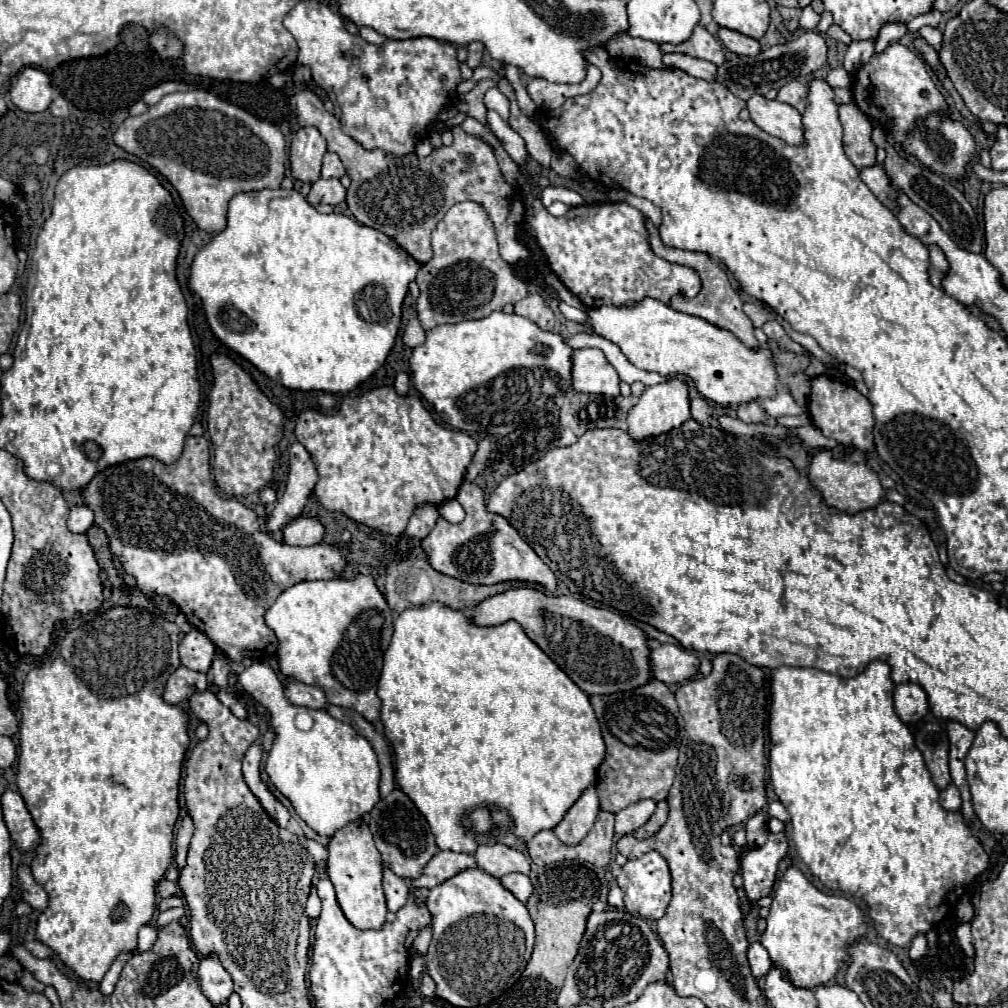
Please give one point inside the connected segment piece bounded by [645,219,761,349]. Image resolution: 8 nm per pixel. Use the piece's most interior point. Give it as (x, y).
(718, 303)

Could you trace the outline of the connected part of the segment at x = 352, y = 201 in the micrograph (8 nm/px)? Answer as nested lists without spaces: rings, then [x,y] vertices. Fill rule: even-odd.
[[[305,89],[291,95],[289,105],[295,109],[299,125],[317,127],[327,139],[327,149],[337,153],[343,161],[347,175],[351,177],[351,187],[347,189],[345,201],[353,217],[359,223],[391,237],[419,263],[427,263],[433,257],[429,241],[433,227],[443,219],[449,207],[461,201],[473,201],[485,207],[487,217],[495,227],[503,261],[517,263],[529,257],[527,247],[517,239],[517,223],[523,221],[523,201],[521,197],[515,197],[515,187],[503,179],[493,149],[485,141],[467,135],[459,127],[453,127],[455,141],[451,147],[433,149],[433,153],[421,161],[415,157],[415,153],[395,157],[381,149],[367,151],[355,139],[343,133],[341,123],[325,111],[323,103],[313,91]],[[389,179],[395,181],[395,189],[389,189]]]

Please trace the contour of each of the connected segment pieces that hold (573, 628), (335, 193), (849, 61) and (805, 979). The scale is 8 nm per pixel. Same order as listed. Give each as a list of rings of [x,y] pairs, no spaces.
[[[511,589],[485,599],[475,607],[477,625],[501,625],[517,621],[527,637],[547,653],[557,667],[587,695],[609,695],[645,685],[651,675],[647,667],[647,637],[619,613],[593,607],[573,597],[551,597],[533,589]]]
[[[317,179],[307,195],[309,205],[319,205],[319,203],[339,205],[343,199],[345,199],[345,187],[339,183],[339,179]]]
[[[875,39],[851,41],[851,45],[849,45],[847,53],[845,53],[845,63],[843,63],[847,73],[853,75],[853,67],[857,63],[865,63],[865,59],[869,59],[873,55],[873,49],[875,49]]]
[[[789,867],[775,883],[771,913],[765,923],[767,927],[759,941],[769,951],[773,967],[783,969],[789,981],[803,989],[815,989],[829,983],[847,959],[847,943],[857,941],[867,931],[863,913],[853,901],[821,893],[795,867]]]

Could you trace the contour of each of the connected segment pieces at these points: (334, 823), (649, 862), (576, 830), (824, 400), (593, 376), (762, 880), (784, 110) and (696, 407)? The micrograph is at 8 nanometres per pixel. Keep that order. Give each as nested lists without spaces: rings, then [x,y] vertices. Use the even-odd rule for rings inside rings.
[[[255,661],[251,667],[247,667],[239,675],[239,683],[243,685],[243,689],[247,693],[251,693],[271,713],[271,725],[273,725],[273,731],[275,731],[275,741],[273,741],[273,747],[271,747],[269,757],[267,757],[267,765],[265,765],[265,773],[267,773],[269,781],[273,783],[273,787],[281,795],[285,795],[291,801],[297,815],[315,833],[325,835],[325,837],[333,837],[335,831],[339,831],[347,823],[357,821],[363,815],[371,813],[371,809],[379,801],[379,763],[377,763],[377,755],[375,755],[375,751],[373,751],[373,747],[367,739],[363,739],[351,725],[339,721],[339,719],[333,719],[327,711],[313,711],[313,709],[309,711],[305,707],[295,707],[287,699],[283,685],[279,681],[279,675],[271,667],[267,667],[267,663]],[[303,711],[309,711],[309,715],[315,721],[309,731],[301,731],[301,729],[295,727],[295,717]]]
[[[649,851],[643,857],[629,859],[619,869],[619,889],[625,895],[625,909],[649,919],[661,919],[671,901],[671,873],[665,857],[657,851]]]
[[[595,785],[587,787],[583,795],[571,805],[563,821],[553,829],[563,843],[579,843],[587,831],[593,827],[599,811],[599,795]]]
[[[819,375],[811,379],[811,393],[809,393],[809,401],[807,401],[807,409],[811,415],[811,421],[817,429],[823,431],[825,437],[831,437],[843,445],[851,445],[857,447],[865,453],[873,453],[873,425],[875,425],[875,417],[871,411],[871,403],[859,393],[855,391],[853,385],[843,383],[837,377],[827,377],[827,375]]]
[[[577,349],[571,355],[571,387],[577,393],[619,395],[617,371],[599,349]]]
[[[769,833],[767,843],[749,849],[741,859],[741,875],[751,901],[767,897],[773,889],[777,867],[787,853],[785,833]]]
[[[753,95],[747,101],[747,109],[751,121],[765,133],[779,137],[789,145],[803,143],[801,113],[795,107],[789,107],[787,103],[779,103],[779,101],[769,101],[763,95]]]
[[[697,397],[697,399],[691,401],[691,417],[697,423],[705,423],[709,419],[709,405],[703,397]]]

